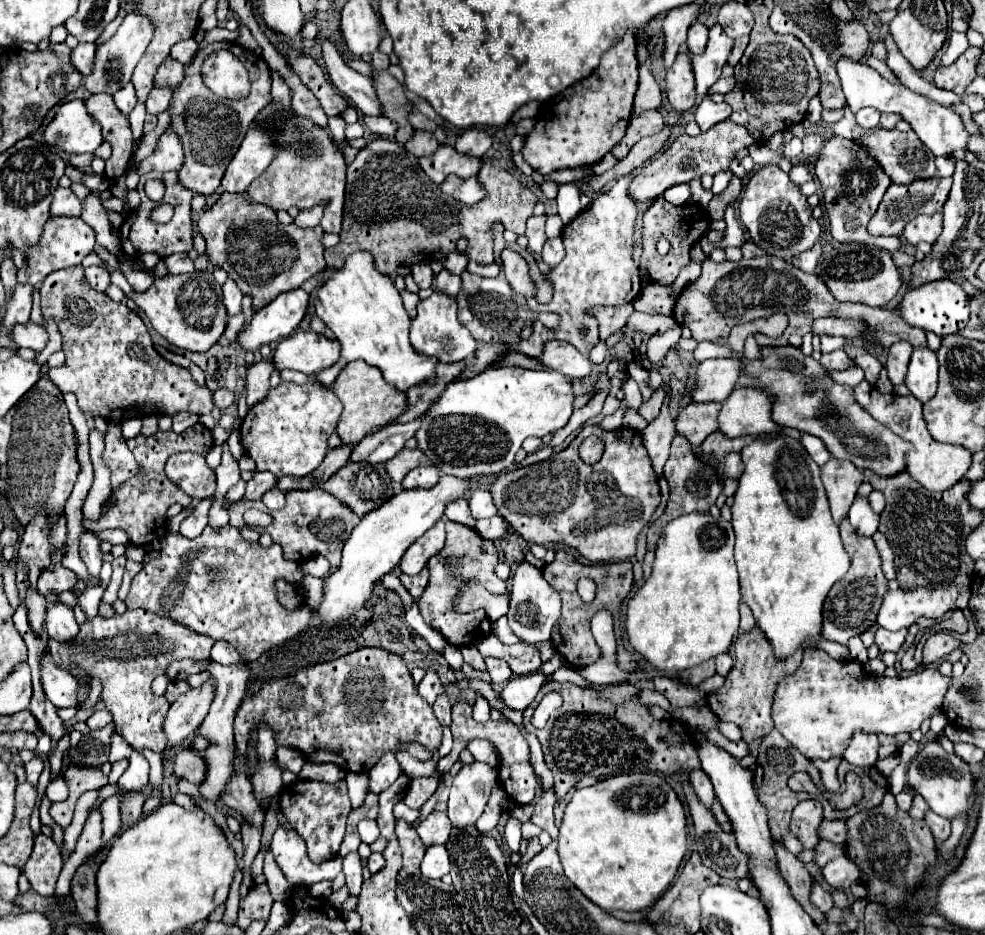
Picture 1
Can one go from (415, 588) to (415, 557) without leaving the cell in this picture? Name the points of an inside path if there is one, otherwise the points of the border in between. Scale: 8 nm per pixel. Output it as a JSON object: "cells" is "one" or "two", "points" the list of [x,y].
{"cells":"two","points":[[398,574],[407,574],[408,576],[415,576],[416,574],[419,574],[425,567],[427,567]]}

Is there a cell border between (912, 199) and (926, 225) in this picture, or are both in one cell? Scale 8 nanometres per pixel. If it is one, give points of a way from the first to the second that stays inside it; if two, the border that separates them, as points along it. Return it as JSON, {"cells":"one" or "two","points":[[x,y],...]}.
{"cells":"two","points":[[902,239],[903,229],[910,220],[913,220],[916,216],[932,215],[938,212],[942,212]]}

